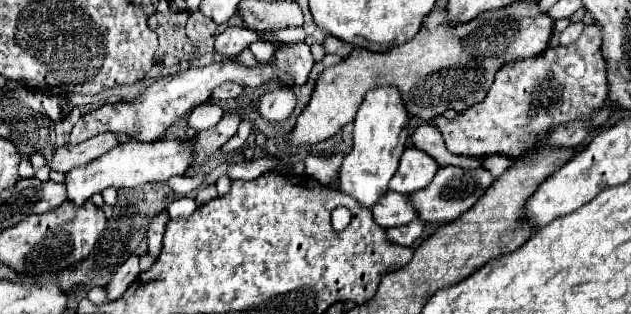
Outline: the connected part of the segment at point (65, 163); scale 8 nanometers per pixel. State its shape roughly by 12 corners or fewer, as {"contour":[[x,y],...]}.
{"contour":[[101,133],[79,145],[57,147],[53,161],[35,153],[35,169],[49,165],[67,173],[117,147],[113,133]]}

